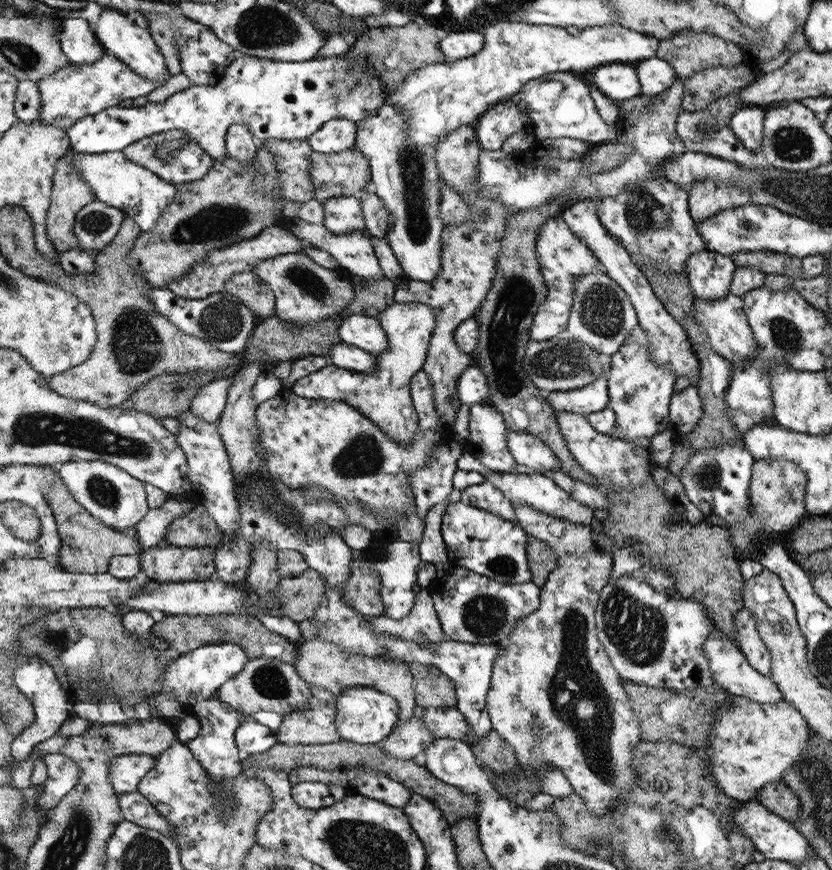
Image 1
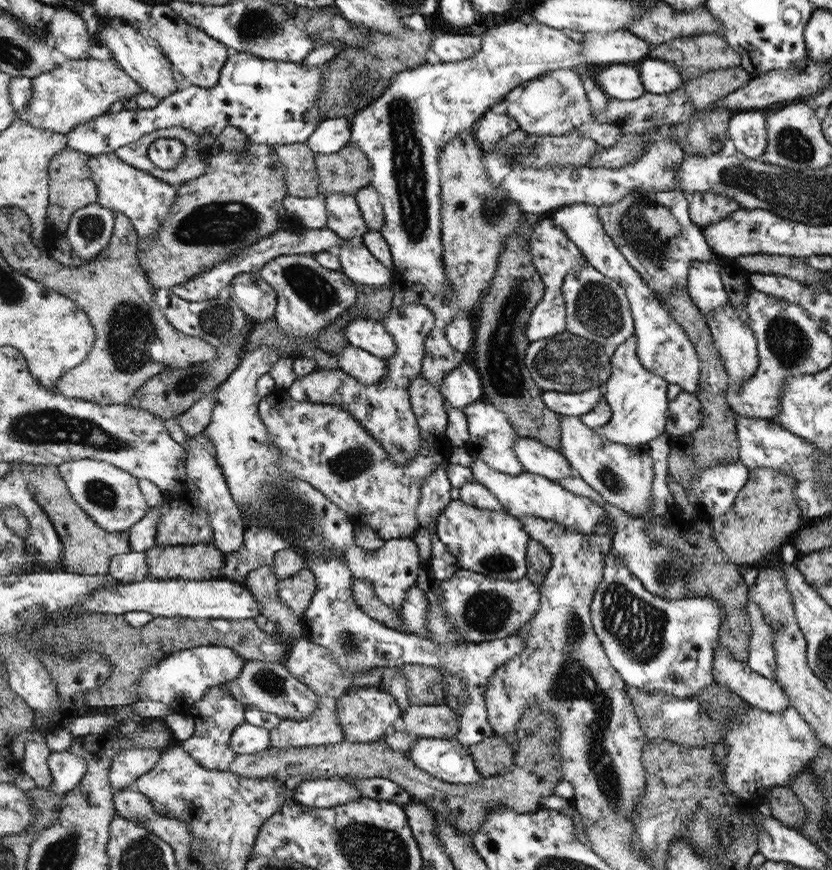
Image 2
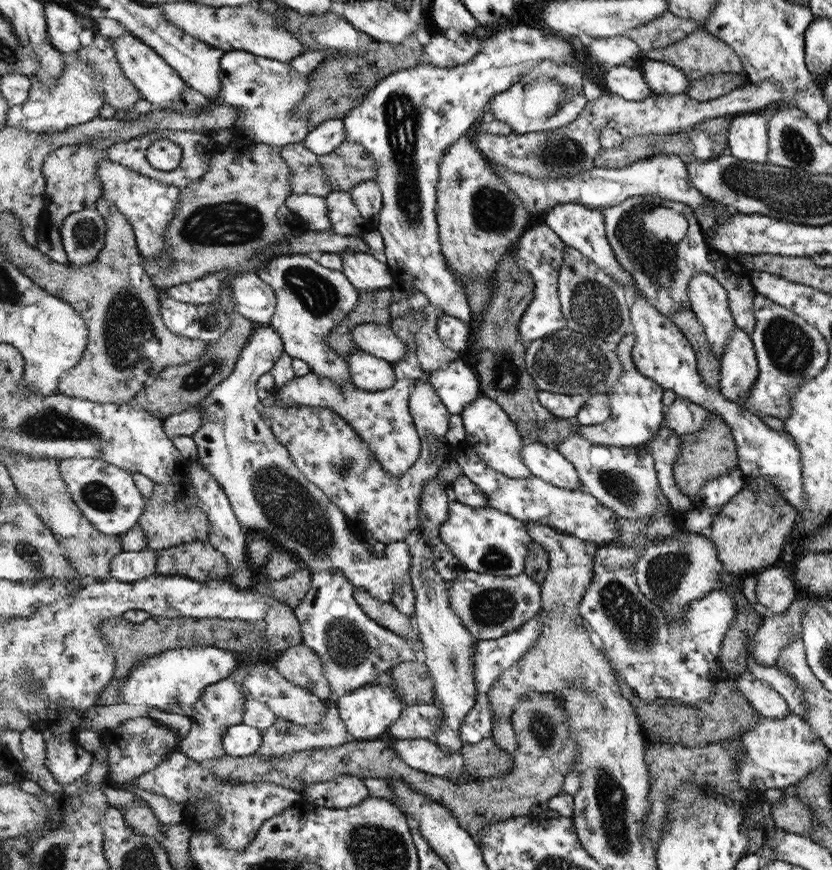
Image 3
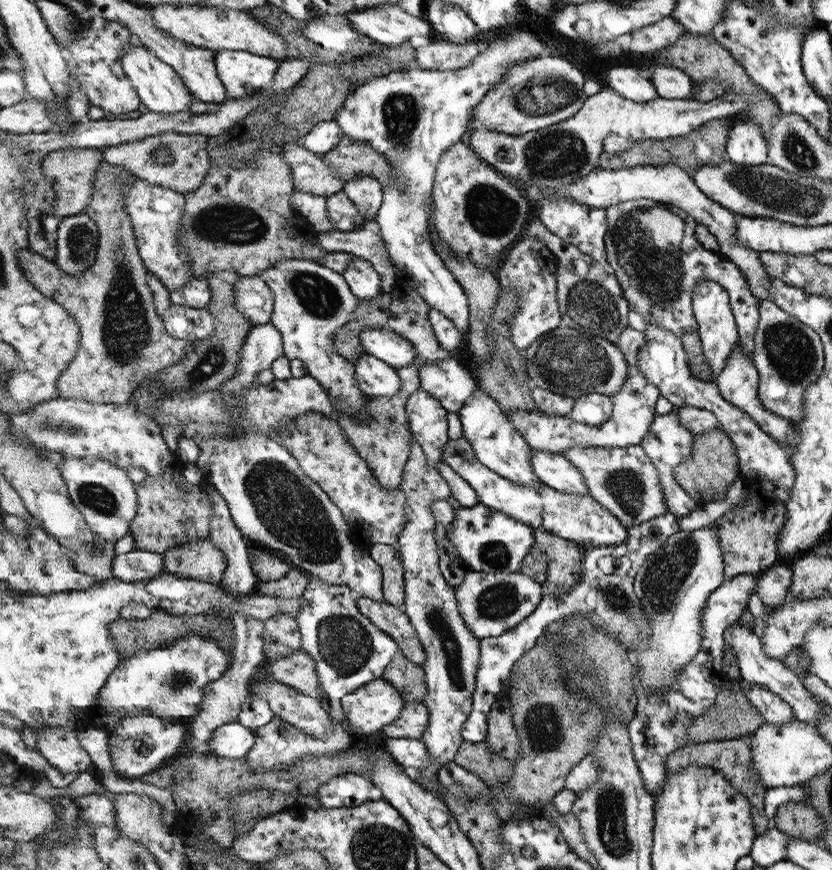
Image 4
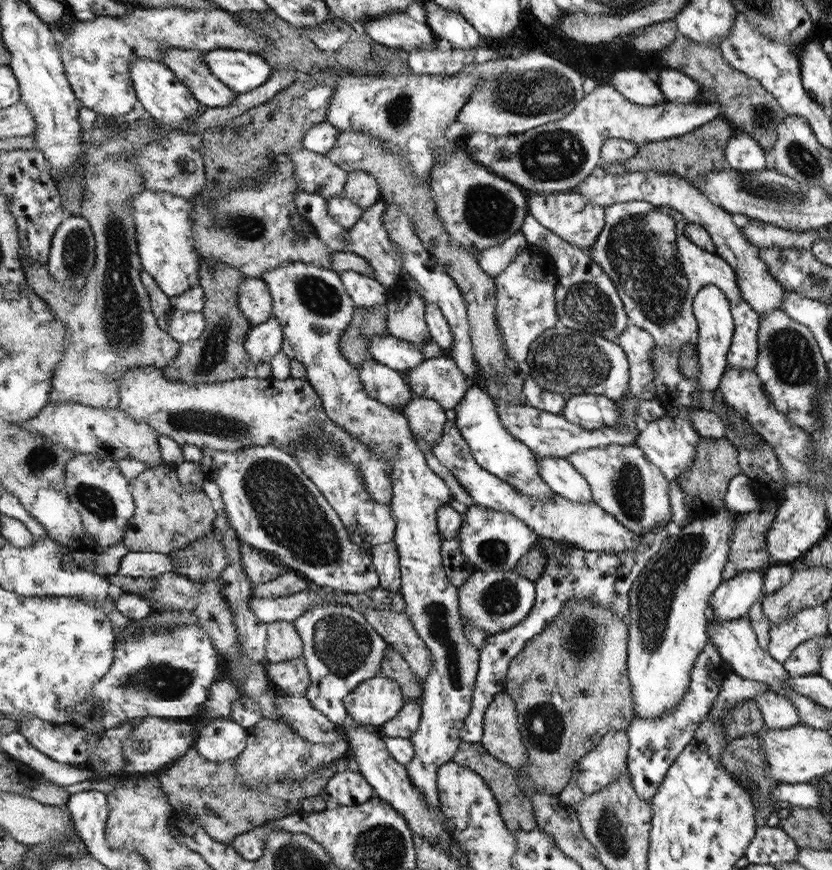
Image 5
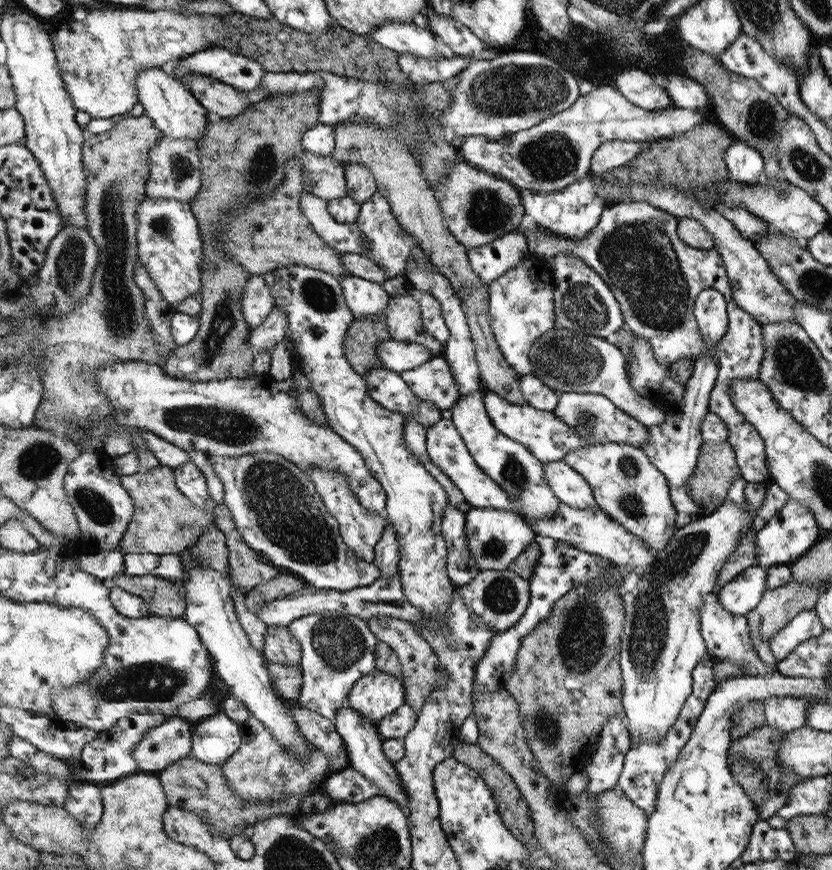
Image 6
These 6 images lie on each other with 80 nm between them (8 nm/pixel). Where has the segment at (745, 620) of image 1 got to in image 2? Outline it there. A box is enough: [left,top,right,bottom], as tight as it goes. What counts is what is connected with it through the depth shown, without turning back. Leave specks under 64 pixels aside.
[748,604,776,679]

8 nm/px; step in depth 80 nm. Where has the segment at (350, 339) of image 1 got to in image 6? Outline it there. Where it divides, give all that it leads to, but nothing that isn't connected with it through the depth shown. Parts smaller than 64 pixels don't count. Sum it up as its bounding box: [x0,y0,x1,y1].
[375,338,434,373]

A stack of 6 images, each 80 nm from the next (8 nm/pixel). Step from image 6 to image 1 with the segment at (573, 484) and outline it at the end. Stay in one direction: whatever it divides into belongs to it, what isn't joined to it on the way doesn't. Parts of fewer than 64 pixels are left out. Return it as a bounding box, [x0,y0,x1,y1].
[507,430,560,472]

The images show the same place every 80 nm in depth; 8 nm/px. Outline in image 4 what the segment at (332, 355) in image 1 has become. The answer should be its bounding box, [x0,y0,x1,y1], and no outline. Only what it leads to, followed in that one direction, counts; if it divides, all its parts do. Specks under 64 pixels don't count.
[354,354,402,397]

